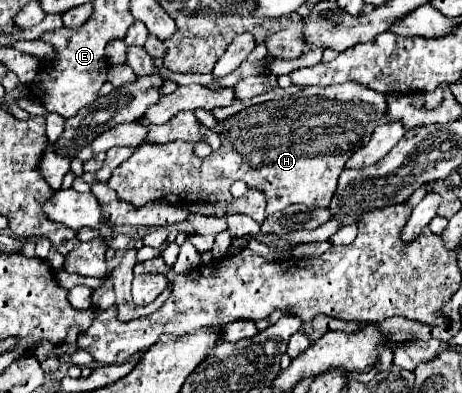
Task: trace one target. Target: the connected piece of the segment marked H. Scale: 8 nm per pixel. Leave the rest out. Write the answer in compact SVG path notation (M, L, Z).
M359 83L329 85L329 87L307 87L303 93L265 101L243 109L241 113L225 119L219 127L219 137L223 141L221 149L205 159L193 155L191 143L147 143L133 151L133 155L117 167L109 179L109 187L117 193L117 199L129 201L135 207L147 201L167 201L167 203L219 203L231 199L229 187L235 181L245 181L249 189L257 189L267 199L267 215L275 215L293 203L329 207L333 193L337 189L337 179L343 171L345 159L353 155L363 145L363 139L385 123L385 95L369 91Z

